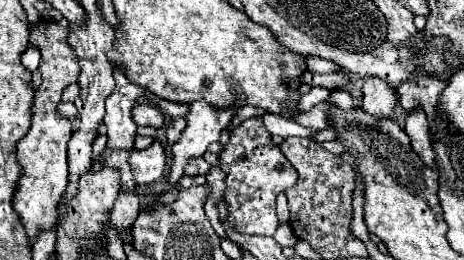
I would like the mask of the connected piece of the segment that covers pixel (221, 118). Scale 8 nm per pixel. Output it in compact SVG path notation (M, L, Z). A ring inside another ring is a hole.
M191 102L187 114L187 128L183 130L181 140L173 146L173 166L177 172L169 174L169 182L179 182L183 176L185 164L205 154L211 142L219 142L219 132L231 122L235 114L235 106L229 110L217 110L217 106L209 106L209 102Z

